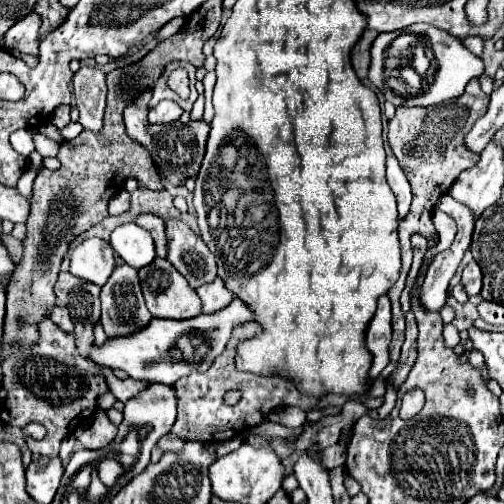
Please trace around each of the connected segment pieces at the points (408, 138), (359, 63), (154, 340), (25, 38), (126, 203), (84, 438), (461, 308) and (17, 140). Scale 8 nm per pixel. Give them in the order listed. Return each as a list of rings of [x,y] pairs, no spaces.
[[[472,79],[458,99],[434,105],[434,107],[398,107],[394,119],[388,123],[388,143],[392,147],[392,153],[396,155],[400,167],[404,169],[406,177],[410,179],[412,187],[412,207],[406,219],[402,219],[398,226],[398,238],[402,247],[402,269],[398,281],[390,287],[388,297],[392,301],[392,343],[390,343],[390,359],[396,361],[400,357],[400,347],[404,343],[404,313],[400,309],[400,293],[404,289],[406,275],[410,271],[412,263],[412,247],[410,237],[414,233],[424,235],[430,239],[436,231],[432,225],[432,211],[436,201],[448,193],[450,185],[456,181],[456,177],[478,163],[478,155],[470,153],[464,145],[464,135],[472,129],[472,123],[480,119],[488,109],[488,95],[480,89],[478,79]]]
[[[366,29],[362,33],[362,37],[358,39],[358,43],[354,45],[354,49],[352,49],[352,55],[350,55],[352,67],[354,67],[354,71],[356,71],[356,75],[360,79],[364,79],[366,73],[368,73],[368,67],[370,67],[370,47],[372,47],[372,41],[376,37],[378,37],[378,31]]]
[[[234,299],[226,309],[214,315],[198,315],[184,321],[150,319],[148,327],[136,333],[106,339],[100,347],[92,345],[90,359],[108,369],[124,369],[132,379],[172,385],[192,371],[206,371],[206,367],[210,367],[212,361],[224,351],[232,327],[244,321],[252,321],[252,311],[240,299]]]
[[[36,13],[26,15],[14,27],[10,27],[10,31],[2,37],[4,49],[20,51],[26,55],[38,55],[38,29],[40,29],[40,17]]]
[[[120,191],[118,195],[114,195],[108,203],[108,211],[110,215],[120,215],[120,213],[126,213],[130,209],[130,193],[128,191]]]
[[[100,409],[100,411],[96,411],[90,427],[86,427],[84,431],[76,431],[76,439],[86,449],[102,449],[112,443],[112,439],[116,437],[116,429],[118,427],[112,425],[110,419],[106,417],[106,413]]]
[[[448,297],[448,305],[452,305],[454,309],[456,309],[456,321],[454,323],[460,323],[460,327],[458,329],[470,329],[470,325],[476,321],[476,317],[478,317],[478,311],[476,311],[476,307],[470,303],[470,301],[466,301],[466,303],[458,303],[456,299],[452,299],[452,297]]]
[[[18,129],[18,131],[14,131],[14,133],[10,135],[10,143],[12,143],[12,147],[14,147],[20,155],[28,157],[28,155],[34,151],[34,141],[32,141],[32,137],[34,137],[34,129]]]

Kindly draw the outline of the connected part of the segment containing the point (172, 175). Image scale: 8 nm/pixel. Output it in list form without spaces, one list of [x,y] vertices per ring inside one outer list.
[[[148,89],[138,99],[134,99],[134,103],[130,103],[126,107],[126,111],[124,111],[126,131],[128,131],[128,135],[134,141],[138,141],[140,145],[144,145],[150,151],[150,155],[152,155],[158,171],[170,183],[180,185],[190,175],[198,173],[200,163],[202,163],[202,157],[204,157],[204,149],[206,149],[206,139],[208,139],[210,127],[204,121],[190,121],[186,125],[180,123],[180,121],[176,121],[176,123],[170,123],[168,127],[162,127],[162,125],[148,125],[146,127],[146,123],[148,123],[146,117],[148,117],[148,101],[150,101],[150,97],[152,97],[152,91]]]

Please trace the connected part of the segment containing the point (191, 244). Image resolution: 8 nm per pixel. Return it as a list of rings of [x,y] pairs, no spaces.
[[[164,219],[166,233],[170,237],[168,245],[168,261],[176,267],[176,271],[188,281],[192,289],[198,289],[216,279],[216,259],[186,223],[178,219]]]

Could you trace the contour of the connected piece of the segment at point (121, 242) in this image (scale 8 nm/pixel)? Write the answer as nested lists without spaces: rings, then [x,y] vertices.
[[[126,223],[114,229],[110,237],[112,249],[134,269],[142,269],[150,265],[156,257],[154,251],[154,241],[150,233],[136,223]]]

